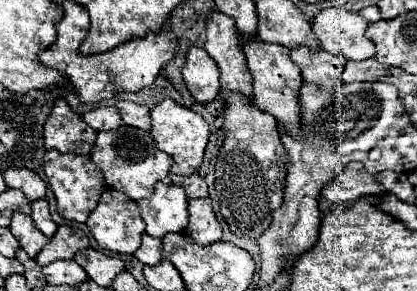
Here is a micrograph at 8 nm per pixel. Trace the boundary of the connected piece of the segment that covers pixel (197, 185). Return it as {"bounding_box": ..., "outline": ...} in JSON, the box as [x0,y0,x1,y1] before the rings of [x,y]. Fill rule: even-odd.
{"bounding_box":[171,174,207,198],"outline":[[[171,174],[171,182],[181,186],[189,198],[207,198],[207,182],[199,174],[193,174],[193,176]]]}

